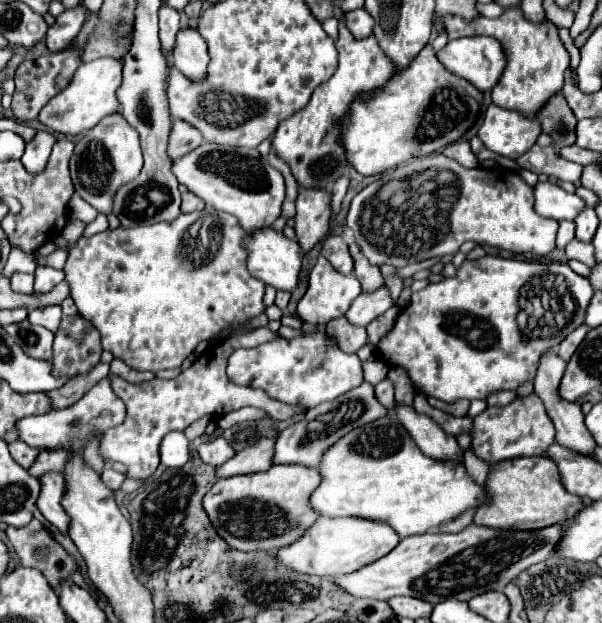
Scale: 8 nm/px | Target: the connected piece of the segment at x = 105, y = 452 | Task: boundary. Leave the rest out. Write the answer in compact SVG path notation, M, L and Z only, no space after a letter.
M260 327L248 335L236 335L226 341L220 341L220 343L208 347L188 371L180 373L176 379L170 379L170 381L152 379L146 383L128 383L116 375L110 375L112 387L114 387L116 395L126 403L128 413L126 413L124 423L120 423L120 425L108 429L108 433L104 433L104 437L100 441L100 457L106 461L124 463L128 467L128 473L126 473L128 477L148 479L160 465L158 449L160 449L162 437L170 431L184 431L190 423L198 421L204 415L210 415L212 419L220 419L226 413L236 411L244 405L264 409L270 417L274 417L274 421L286 421L286 419L296 417L298 413L304 413L306 409L302 405L280 403L280 401L268 397L268 393L264 393L262 389L242 387L242 385L232 383L226 375L226 361L234 349L256 347L260 343L274 341L278 337L280 335L272 333L268 327Z

